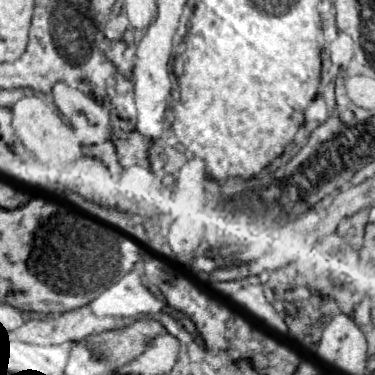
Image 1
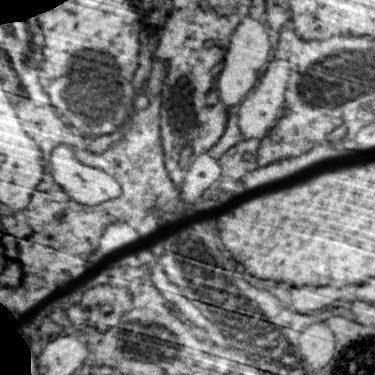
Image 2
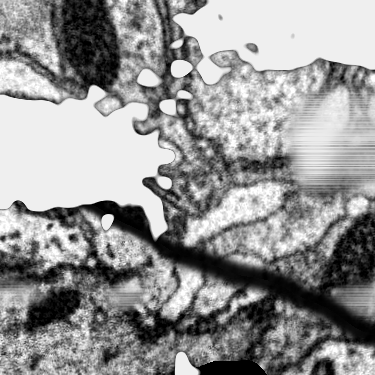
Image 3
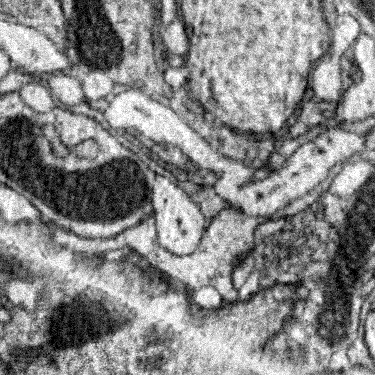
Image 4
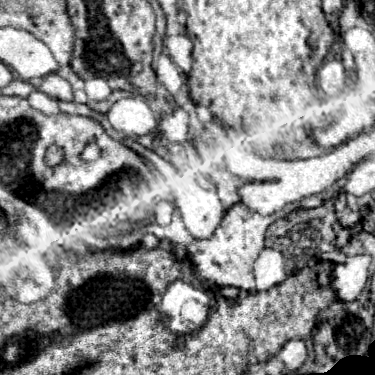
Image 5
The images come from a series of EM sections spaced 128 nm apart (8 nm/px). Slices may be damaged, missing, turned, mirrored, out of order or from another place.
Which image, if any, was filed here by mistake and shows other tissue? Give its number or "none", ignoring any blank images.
none

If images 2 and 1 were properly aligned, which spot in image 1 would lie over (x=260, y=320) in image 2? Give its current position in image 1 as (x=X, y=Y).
(x=334, y=145)

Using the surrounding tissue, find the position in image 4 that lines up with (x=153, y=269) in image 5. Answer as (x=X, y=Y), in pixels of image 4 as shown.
(x=135, y=271)

